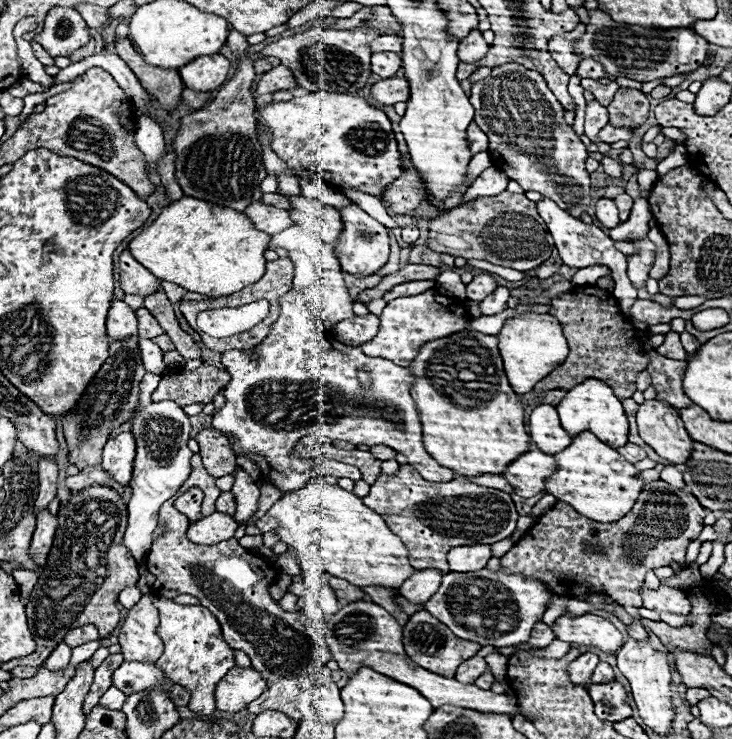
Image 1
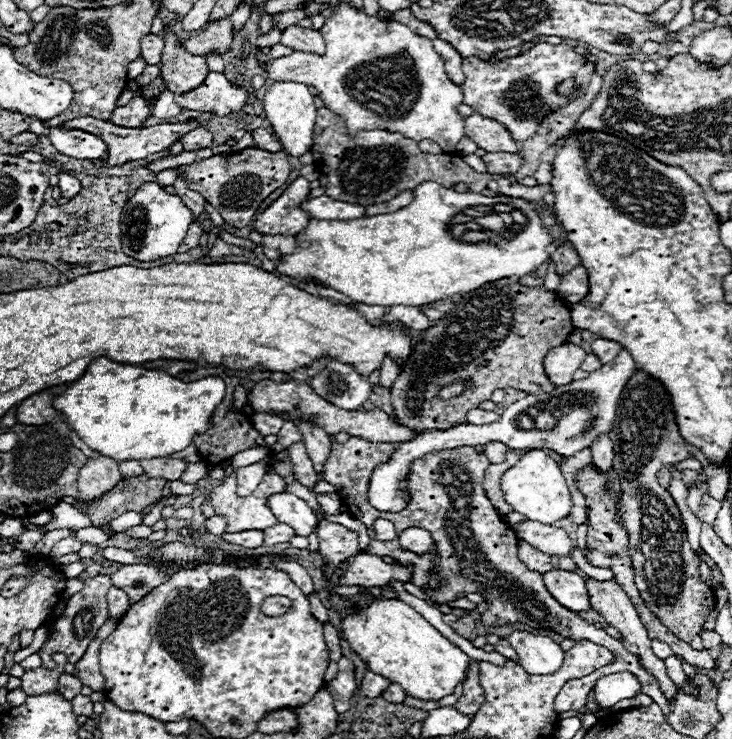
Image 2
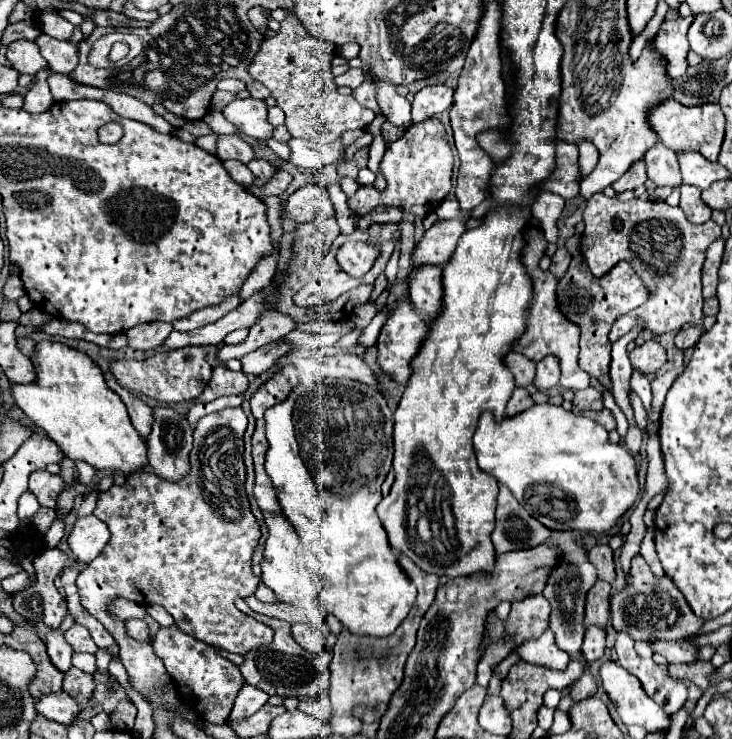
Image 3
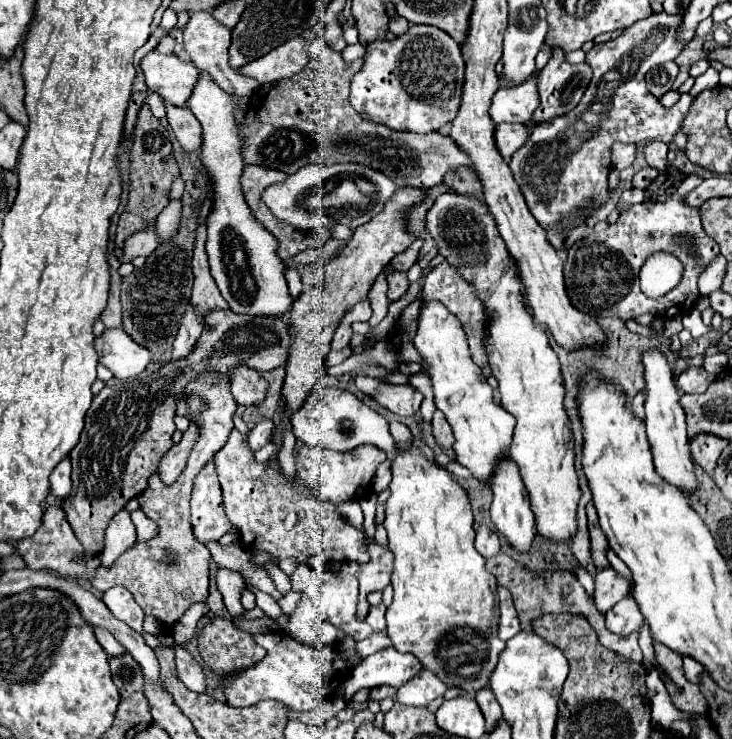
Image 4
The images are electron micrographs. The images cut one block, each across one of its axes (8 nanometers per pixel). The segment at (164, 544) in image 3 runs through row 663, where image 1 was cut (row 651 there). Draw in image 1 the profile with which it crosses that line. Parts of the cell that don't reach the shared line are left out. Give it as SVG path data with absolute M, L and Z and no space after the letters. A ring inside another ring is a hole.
M142 596L142 600L128 610L128 618L120 630L124 660L156 662L162 646L162 640L156 634L158 622L158 610L152 604L152 596Z

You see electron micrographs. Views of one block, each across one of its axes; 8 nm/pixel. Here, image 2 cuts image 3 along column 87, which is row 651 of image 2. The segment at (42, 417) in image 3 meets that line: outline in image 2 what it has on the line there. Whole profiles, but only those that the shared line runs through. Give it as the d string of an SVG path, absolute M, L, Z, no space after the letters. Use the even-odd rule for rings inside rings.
M392 598L372 600L364 606L350 606L340 622L342 636L354 646L366 668L396 682L406 694L422 700L440 700L466 678L470 658L432 628L412 606Z

